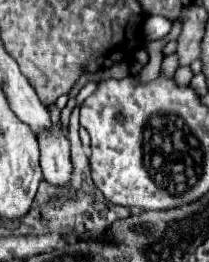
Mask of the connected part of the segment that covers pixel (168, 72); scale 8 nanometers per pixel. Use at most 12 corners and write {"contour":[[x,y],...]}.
{"contour":[[173,53],[163,58],[161,72],[172,77],[178,68],[178,57]]}

